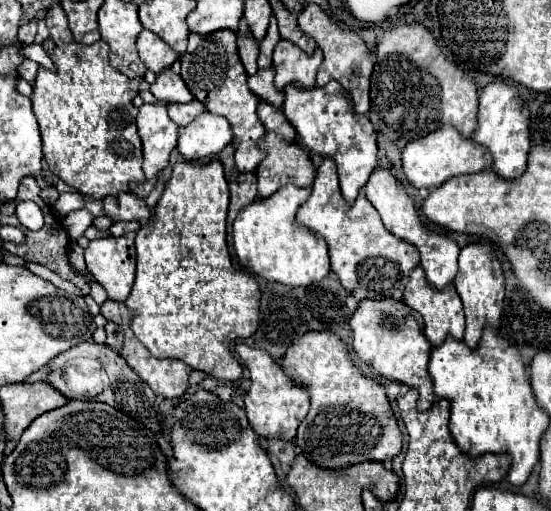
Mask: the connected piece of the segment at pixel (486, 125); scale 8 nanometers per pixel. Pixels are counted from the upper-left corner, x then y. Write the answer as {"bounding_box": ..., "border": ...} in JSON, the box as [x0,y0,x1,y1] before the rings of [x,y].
{"bounding_box":[472,80,530,178],"border":[[[504,80],[490,82],[480,92],[480,110],[478,110],[478,128],[472,138],[482,144],[494,158],[494,170],[502,178],[518,178],[526,170],[526,160],[530,152],[530,132],[528,132],[528,110],[520,100],[514,86]]]}

